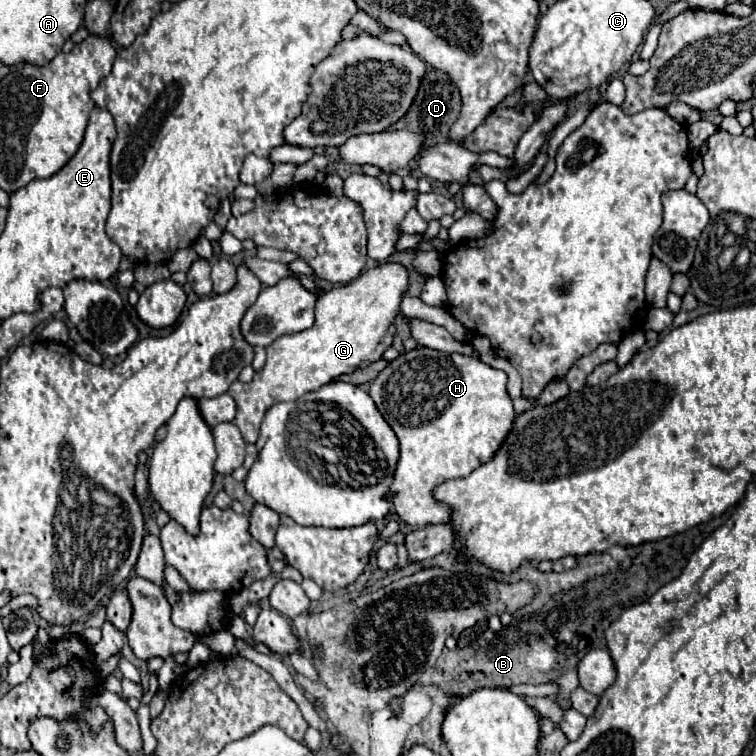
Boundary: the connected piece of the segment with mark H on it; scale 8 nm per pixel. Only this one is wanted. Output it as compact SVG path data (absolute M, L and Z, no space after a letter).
M415 348L403 352L399 358L387 364L387 368L371 382L369 396L377 404L383 418L389 422L401 444L401 458L395 470L395 480L391 484L393 512L411 526L427 526L449 522L451 506L437 502L433 498L435 486L471 474L477 466L489 462L509 436L517 412L513 410L513 400L507 394L507 374L503 370L491 368L479 358L463 354L447 354L431 348Z

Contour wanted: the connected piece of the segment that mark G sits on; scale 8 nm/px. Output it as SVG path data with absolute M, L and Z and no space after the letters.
M385 262L371 270L365 270L353 282L321 294L317 300L317 306L315 306L315 326L309 330L303 330L297 334L287 334L287 336L281 336L279 340L275 340L267 348L265 368L261 372L257 372L249 384L243 384L239 380L235 384L231 384L229 394L237 402L237 416L235 416L233 424L241 430L245 442L257 442L261 422L273 404L297 400L299 396L303 396L307 392L319 390L323 384L329 384L333 378L337 378L341 374L351 374L359 368L367 368L369 364L377 362L383 356L383 352L393 344L395 318L401 310L401 300L407 294L407 288L409 288L407 268L397 262Z

